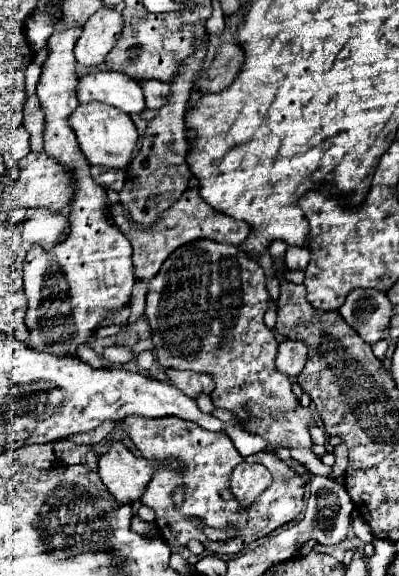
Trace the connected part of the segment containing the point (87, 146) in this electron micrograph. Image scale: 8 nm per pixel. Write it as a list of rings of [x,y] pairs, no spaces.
[[[89,102],[87,106],[79,104],[77,110],[71,114],[69,124],[77,136],[79,148],[89,160],[91,166],[105,166],[115,170],[127,170],[131,154],[137,144],[137,128],[133,120],[123,114],[121,110],[115,110],[115,106],[107,106],[101,102]]]

